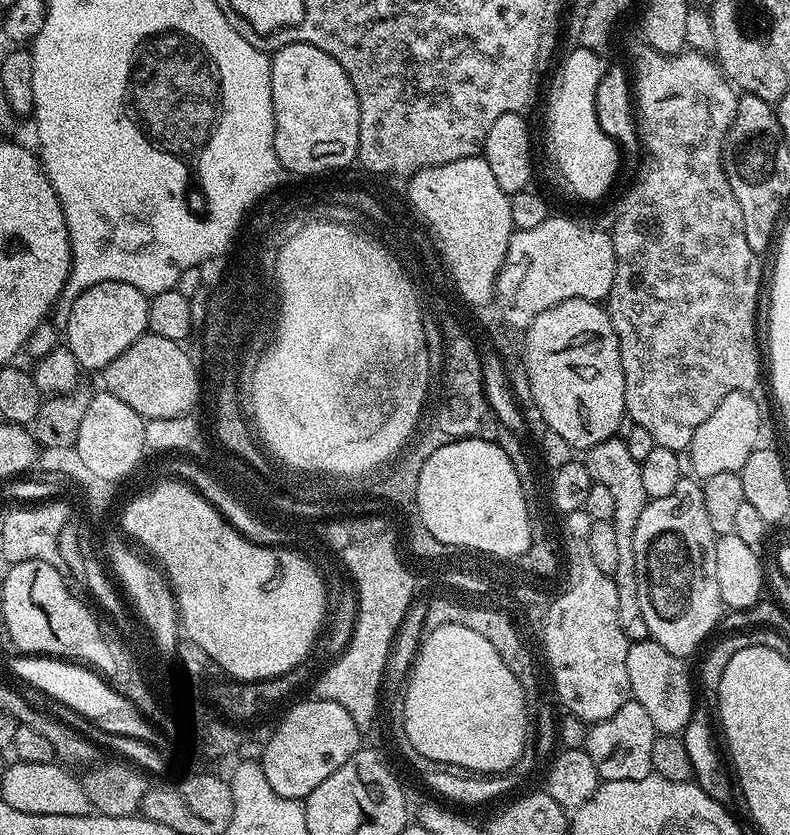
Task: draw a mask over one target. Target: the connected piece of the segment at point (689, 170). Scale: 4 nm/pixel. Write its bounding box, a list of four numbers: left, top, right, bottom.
[606,42,762,453]

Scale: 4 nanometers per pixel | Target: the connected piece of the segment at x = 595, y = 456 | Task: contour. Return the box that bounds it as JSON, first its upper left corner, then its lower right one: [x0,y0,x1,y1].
[583,438,649,642]

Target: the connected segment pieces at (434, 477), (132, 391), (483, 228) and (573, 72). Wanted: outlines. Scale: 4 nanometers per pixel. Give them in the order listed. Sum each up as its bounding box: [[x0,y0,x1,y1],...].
[[415,440,532,556],[103,334,200,421],[416,155,514,300],[548,48,618,200]]

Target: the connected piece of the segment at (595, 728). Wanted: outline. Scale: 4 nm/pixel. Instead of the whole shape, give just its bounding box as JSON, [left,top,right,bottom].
[583,698,657,782]

